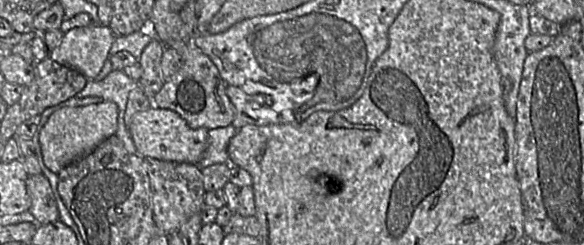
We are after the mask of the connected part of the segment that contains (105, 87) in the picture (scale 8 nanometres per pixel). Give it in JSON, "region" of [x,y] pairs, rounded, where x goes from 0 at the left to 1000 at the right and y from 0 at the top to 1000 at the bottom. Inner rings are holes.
{"region":[[[192,286],[175,327],[152,331],[128,396],[171,396],[200,424],[204,457],[214,465],[221,380],[235,343],[236,331],[217,310],[211,286]]]}

